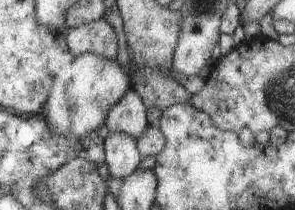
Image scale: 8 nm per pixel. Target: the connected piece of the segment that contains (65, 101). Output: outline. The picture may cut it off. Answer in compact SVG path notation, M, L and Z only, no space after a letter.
M92 52L80 54L56 74L51 98L44 107L42 118L48 121L48 129L60 137L86 137L90 131L97 131L105 124L104 119L107 119L111 108L130 89L132 87L128 71L124 71L124 67L120 67L116 59L106 59L104 55Z

